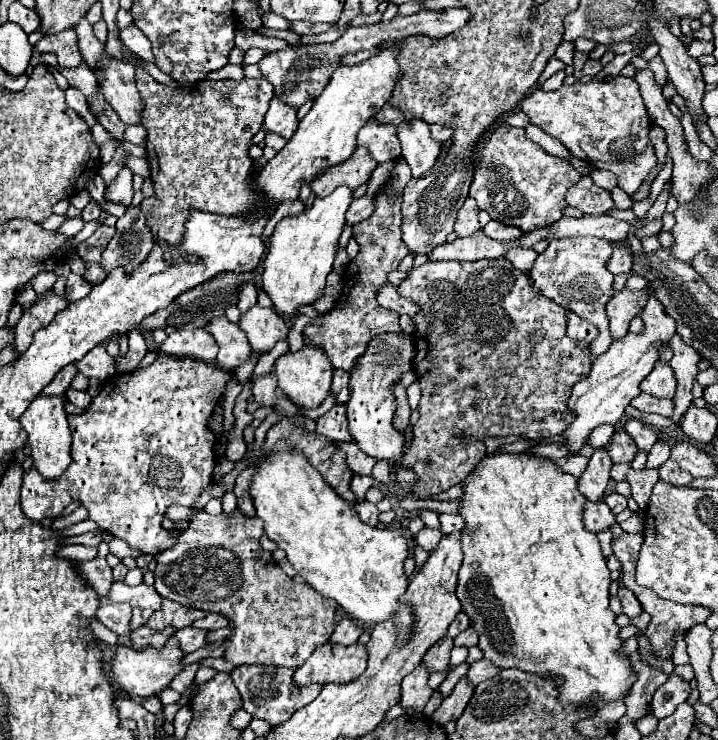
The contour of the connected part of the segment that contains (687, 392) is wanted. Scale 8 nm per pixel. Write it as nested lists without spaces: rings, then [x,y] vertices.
[[[673,336],[669,346],[673,350],[673,358],[671,358],[669,366],[675,370],[675,376],[677,376],[677,394],[673,396],[675,410],[673,410],[671,420],[679,424],[681,416],[683,416],[683,410],[687,410],[687,404],[693,402],[691,386],[693,386],[695,376],[697,376],[699,354],[691,346],[683,344],[681,336]]]

